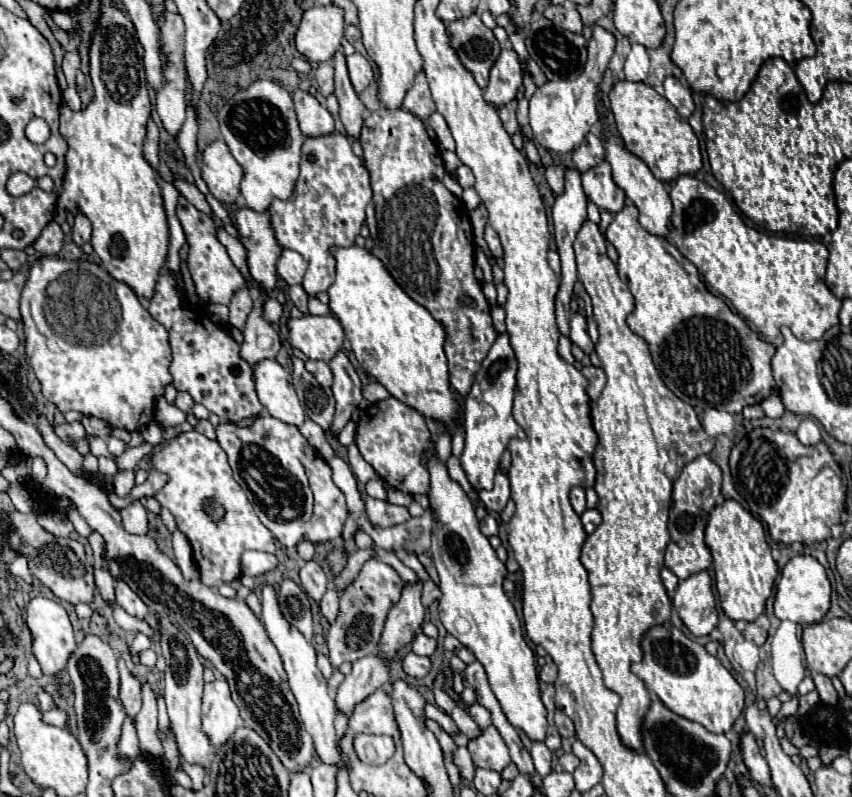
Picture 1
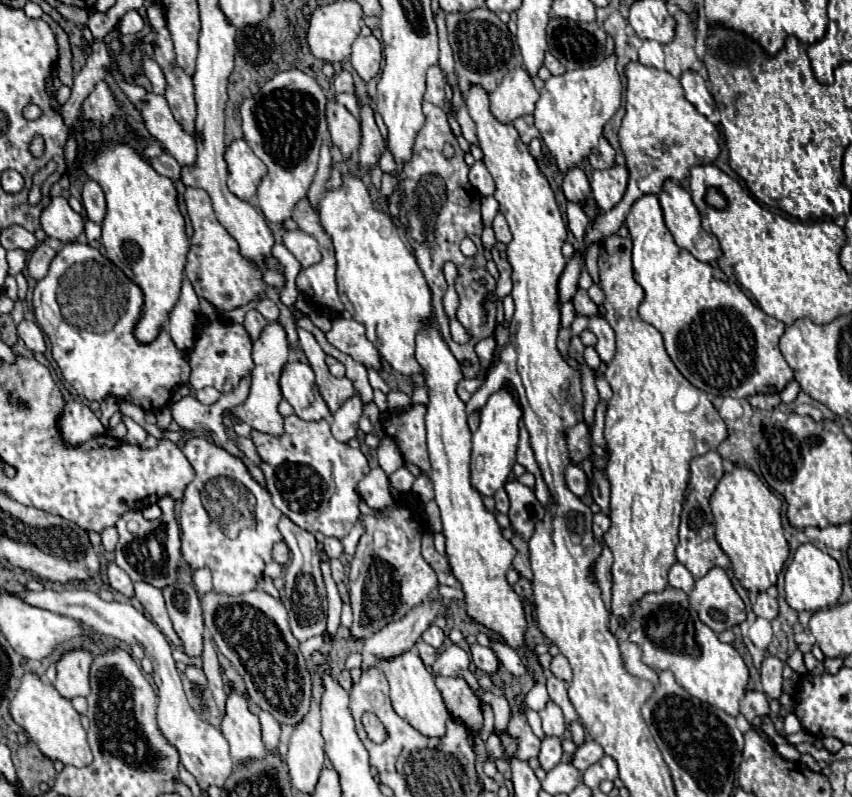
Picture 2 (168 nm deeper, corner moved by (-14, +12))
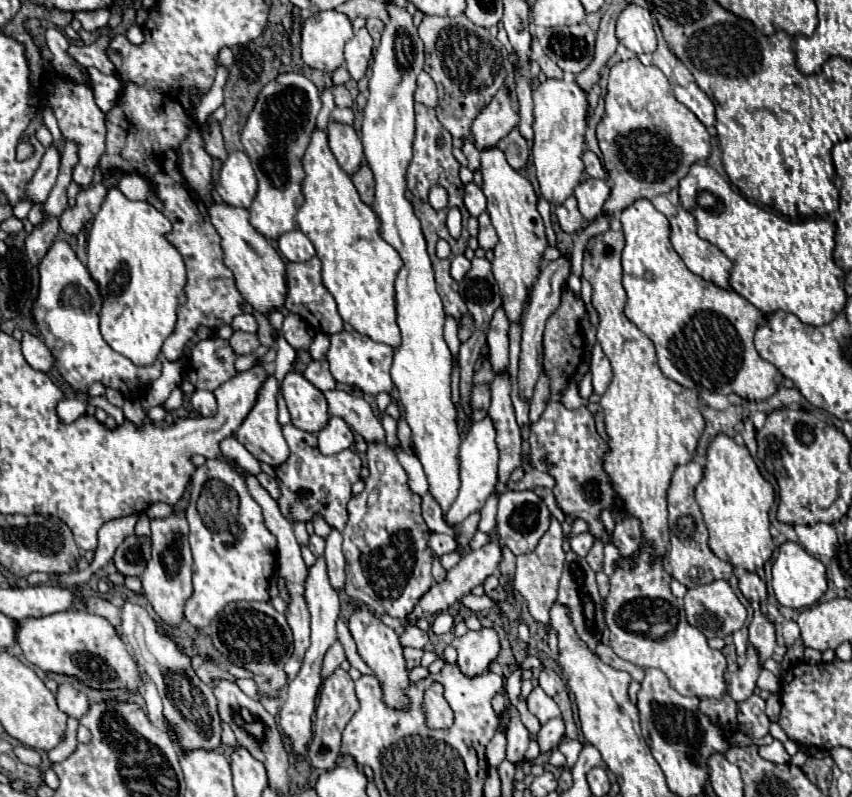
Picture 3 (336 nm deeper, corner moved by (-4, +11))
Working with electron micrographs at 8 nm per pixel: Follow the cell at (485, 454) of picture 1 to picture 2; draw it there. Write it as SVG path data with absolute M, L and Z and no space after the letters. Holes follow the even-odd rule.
M508 385L492 393L488 403L480 411L480 427L472 435L472 487L478 489L480 495L494 495L506 483L508 473L512 473L522 417L524 413L520 409L520 403L516 401L516 393Z

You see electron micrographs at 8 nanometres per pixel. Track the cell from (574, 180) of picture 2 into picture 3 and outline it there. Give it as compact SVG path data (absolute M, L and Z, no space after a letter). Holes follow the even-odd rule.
M570 196L562 206L556 206L556 216L558 216L560 228L562 228L566 234L578 232L578 230L582 228L582 224L584 224L582 214L578 212L578 206L576 206L574 196Z

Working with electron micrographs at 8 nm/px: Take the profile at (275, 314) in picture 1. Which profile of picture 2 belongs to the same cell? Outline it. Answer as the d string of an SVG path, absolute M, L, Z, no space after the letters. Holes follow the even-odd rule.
M264 297L260 303L258 303L258 311L268 319L268 321L276 321L280 317L280 309L278 309L278 303Z

